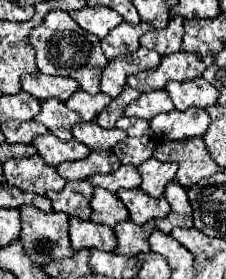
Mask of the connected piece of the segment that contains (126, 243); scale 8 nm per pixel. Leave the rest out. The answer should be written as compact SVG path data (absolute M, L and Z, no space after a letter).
M125 220L125 222L117 224L113 230L115 230L115 238L117 238L117 248L115 248L117 254L135 256L141 252L149 252L147 238L153 230L153 220L149 220L141 226L131 220Z

